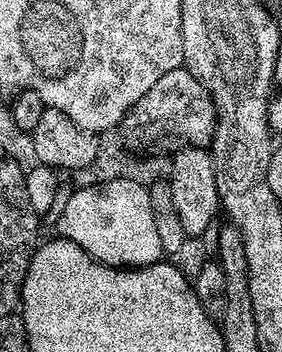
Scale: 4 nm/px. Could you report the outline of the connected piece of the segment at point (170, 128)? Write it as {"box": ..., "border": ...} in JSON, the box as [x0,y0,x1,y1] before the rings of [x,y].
{"box":[118,68,216,156],"border":[[[181,68],[166,72],[166,76],[162,76],[162,80],[158,80],[158,84],[154,84],[154,88],[150,88],[150,92],[138,100],[138,104],[131,106],[118,129],[123,145],[136,156],[171,155],[177,150],[208,148],[216,137],[216,109],[203,84],[187,68]]]}

